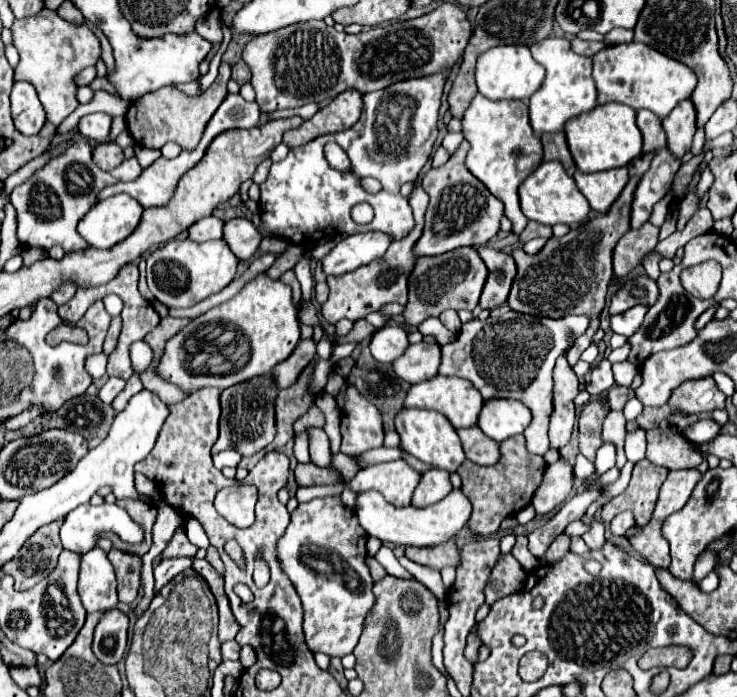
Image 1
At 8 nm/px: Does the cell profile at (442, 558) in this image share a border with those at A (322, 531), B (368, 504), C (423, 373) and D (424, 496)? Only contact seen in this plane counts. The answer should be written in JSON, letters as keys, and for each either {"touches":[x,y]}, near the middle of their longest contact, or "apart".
{"A":"apart","B":{"touches":[429,546]},"C":"apart","D":"apart"}

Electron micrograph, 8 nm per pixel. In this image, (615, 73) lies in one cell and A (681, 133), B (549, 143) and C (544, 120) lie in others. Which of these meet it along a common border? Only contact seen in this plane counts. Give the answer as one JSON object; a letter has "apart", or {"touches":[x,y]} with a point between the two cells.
{"A":{"touches":[675,108]},"B":"apart","C":{"touches":[594,81]}}

